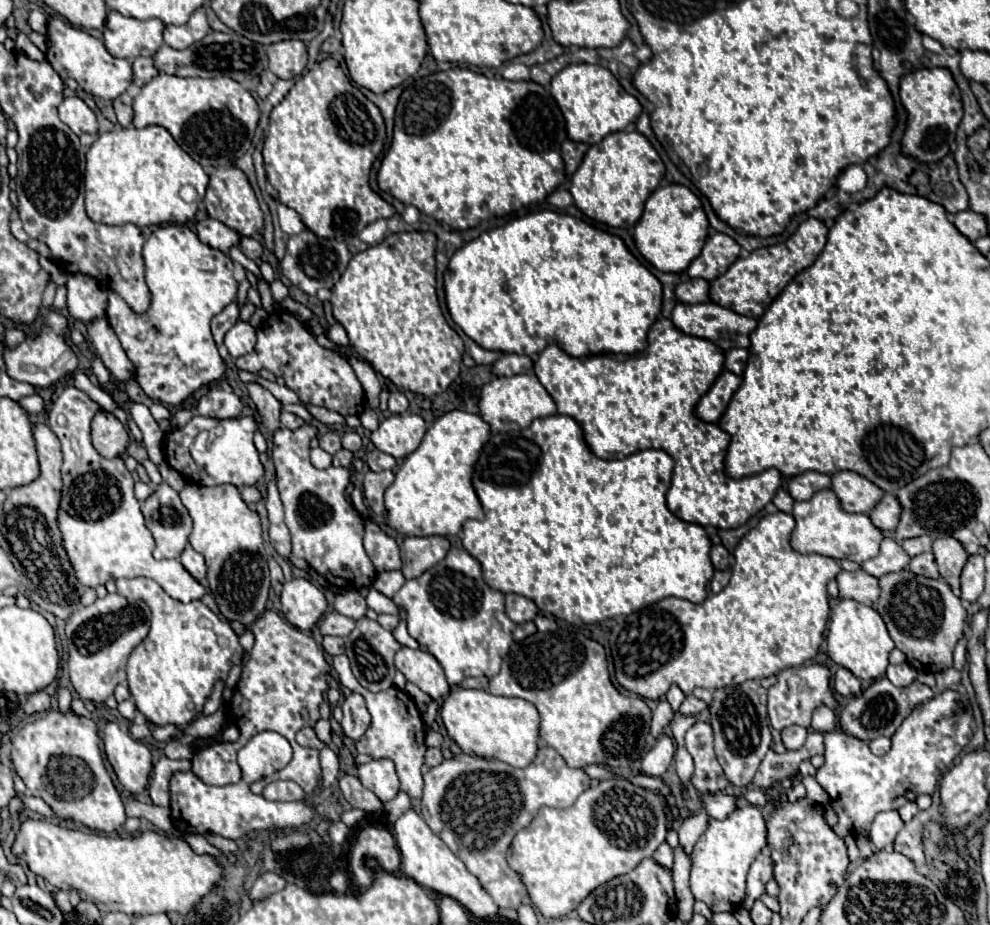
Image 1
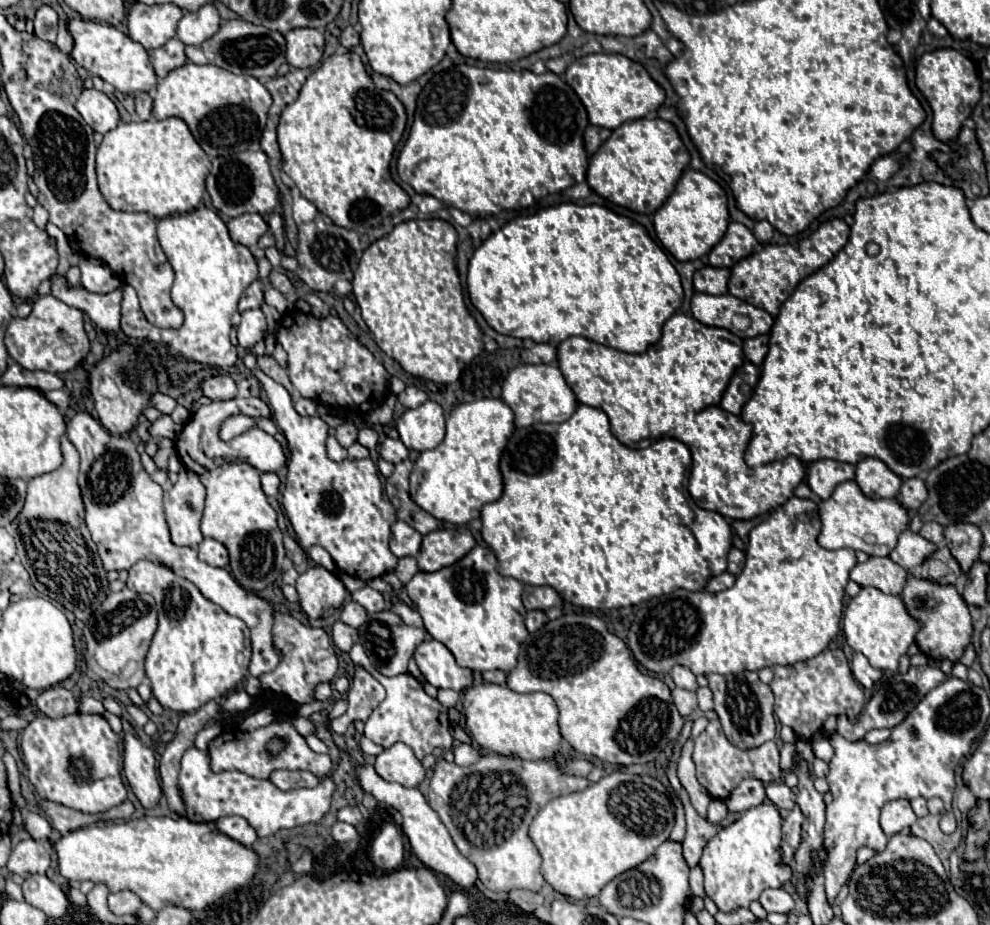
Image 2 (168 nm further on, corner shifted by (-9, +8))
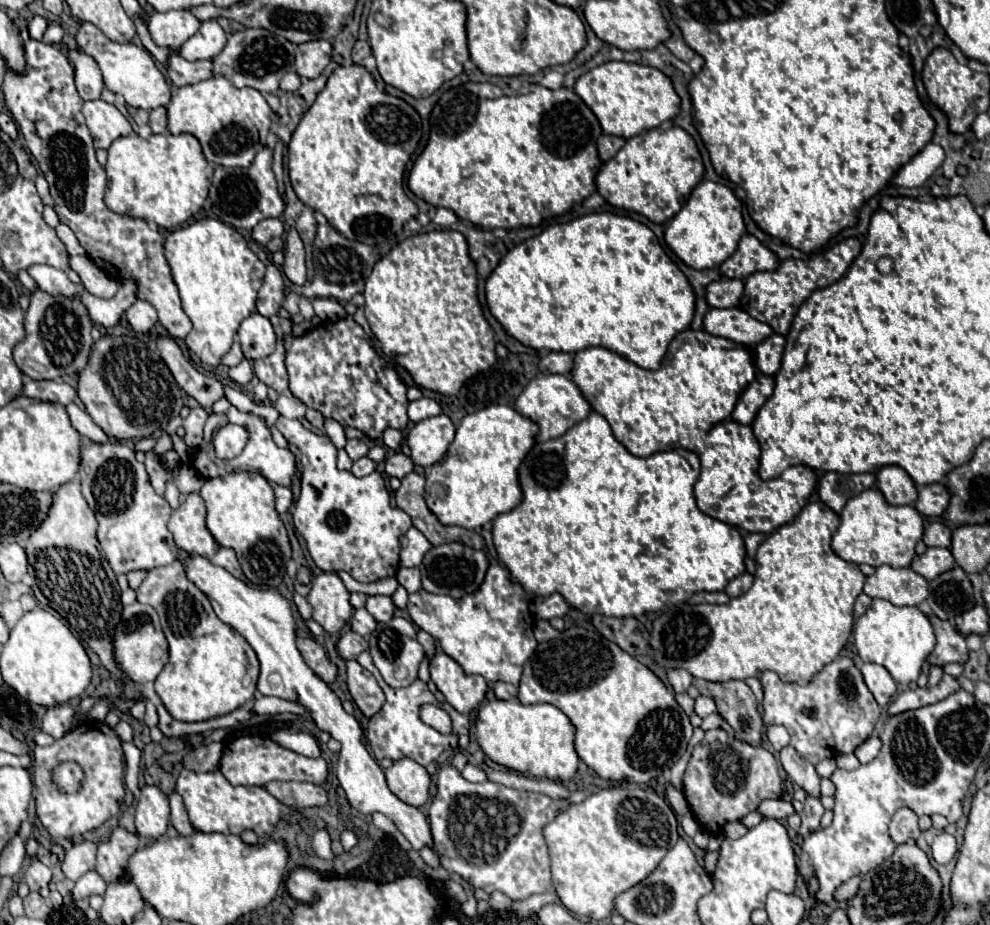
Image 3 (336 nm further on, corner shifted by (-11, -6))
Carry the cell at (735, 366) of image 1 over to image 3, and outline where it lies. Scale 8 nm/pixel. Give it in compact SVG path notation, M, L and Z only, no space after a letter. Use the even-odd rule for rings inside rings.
M771 334L767 340L763 340L763 342L755 348L757 368L759 368L763 374L773 376L773 374L779 370L781 356L783 356L783 348L785 348L785 336L781 336L781 334Z

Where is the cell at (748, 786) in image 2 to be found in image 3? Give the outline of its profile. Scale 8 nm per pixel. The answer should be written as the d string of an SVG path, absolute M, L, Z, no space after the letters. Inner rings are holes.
M763 800L757 810L767 816L767 818L775 818L775 820L783 820L787 816L791 816L795 810L793 810L793 804L791 802L783 802L783 800Z

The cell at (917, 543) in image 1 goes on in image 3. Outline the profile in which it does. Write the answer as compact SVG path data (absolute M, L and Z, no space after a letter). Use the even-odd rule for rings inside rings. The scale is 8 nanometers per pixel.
M931 522L931 524L925 528L923 542L925 542L927 546L949 548L949 546L951 546L951 528L947 528L947 524L943 524L943 522Z

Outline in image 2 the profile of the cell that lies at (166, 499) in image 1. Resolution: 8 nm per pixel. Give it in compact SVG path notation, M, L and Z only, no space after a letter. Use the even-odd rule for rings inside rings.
M183 468L171 490L163 494L163 504L171 532L171 542L177 546L197 548L203 540L199 522L205 504L205 488L199 476Z

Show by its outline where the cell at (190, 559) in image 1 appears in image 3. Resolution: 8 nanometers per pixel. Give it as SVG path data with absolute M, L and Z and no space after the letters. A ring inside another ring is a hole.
M219 548L219 550L215 552L215 556L211 556L209 560L211 560L213 564L225 568L227 572L231 572L235 578L243 578L243 570L241 570L241 566L239 566L239 560L237 560L233 548Z

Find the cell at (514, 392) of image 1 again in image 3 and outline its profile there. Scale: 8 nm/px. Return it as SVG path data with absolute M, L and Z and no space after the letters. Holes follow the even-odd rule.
M539 374L535 380L527 384L527 388L517 398L517 410L539 424L537 442L545 442L551 438L563 436L571 426L589 416L591 406L585 400L579 386L565 374Z

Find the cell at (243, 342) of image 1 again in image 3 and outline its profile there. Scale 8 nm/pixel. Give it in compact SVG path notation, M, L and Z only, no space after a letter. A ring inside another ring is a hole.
M253 312L241 322L239 340L241 340L243 354L249 360L267 358L275 350L275 342L277 342L269 318L261 316L259 312Z

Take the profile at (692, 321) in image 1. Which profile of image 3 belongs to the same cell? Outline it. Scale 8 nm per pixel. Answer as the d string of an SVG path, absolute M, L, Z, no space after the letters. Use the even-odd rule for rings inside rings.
M711 308L703 324L709 334L729 338L749 348L753 348L755 344L763 342L767 336L773 334L773 330L765 322L751 318L747 312L739 308L727 308L727 310Z

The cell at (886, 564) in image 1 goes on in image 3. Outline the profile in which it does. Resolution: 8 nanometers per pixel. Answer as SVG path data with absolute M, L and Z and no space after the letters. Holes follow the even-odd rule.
M927 548L923 556L917 556L911 562L911 568L927 580L933 580L935 576L955 568L955 558L949 548Z

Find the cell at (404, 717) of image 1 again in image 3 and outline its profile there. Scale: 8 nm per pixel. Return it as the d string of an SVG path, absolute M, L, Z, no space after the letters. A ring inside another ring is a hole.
M369 652L359 654L357 662L359 662L363 668L367 668L369 672L373 672L373 676L377 678L377 682L379 682L379 686L383 688L385 698L387 698L387 700L385 700L385 706L369 720L369 726L367 726L367 740L369 740L369 744L371 744L371 750L373 750L373 754L375 754L377 760L381 760L381 758L391 758L391 760L411 758L411 760L419 762L421 766L427 766L429 762L437 760L443 752L453 750L453 748L457 746L457 736L468 734L471 724L471 722L469 722L469 716L467 716L467 714L459 714L459 712L457 712L451 704L447 704L447 702L439 702L439 700L429 692L429 688L427 688L425 682L415 680L415 682L413 682L411 686L407 686L407 688L391 688L391 686L385 684L385 680L383 680L381 674L379 674L379 670L373 666ZM423 704L441 706L443 710L447 710L447 712L451 714L453 736L441 734L441 732L437 732L437 730L433 730L431 726L427 726L427 724L421 722L421 718L419 718L419 708L421 708Z

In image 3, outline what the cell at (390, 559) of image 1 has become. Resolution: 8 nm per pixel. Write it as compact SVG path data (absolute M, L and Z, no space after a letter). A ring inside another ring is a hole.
M411 526L401 538L401 566L419 566L429 548L431 542L415 526Z

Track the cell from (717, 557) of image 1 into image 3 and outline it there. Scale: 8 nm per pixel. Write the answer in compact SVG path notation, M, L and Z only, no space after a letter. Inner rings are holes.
M737 576L735 580L731 580L729 584L727 584L727 588L725 588L725 594L729 596L729 598L735 598L735 596L739 596L739 594L743 594L745 590L747 590L747 586L751 584L751 576Z

